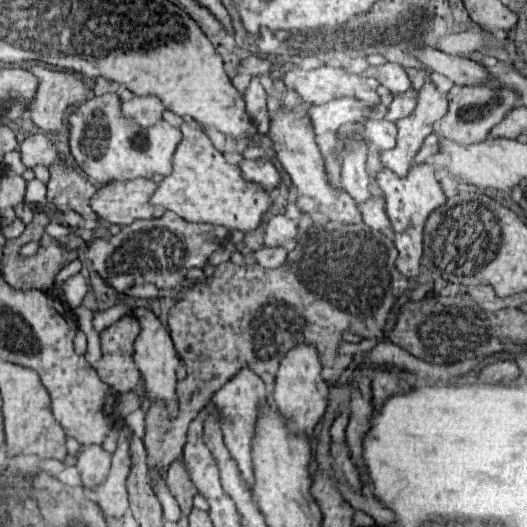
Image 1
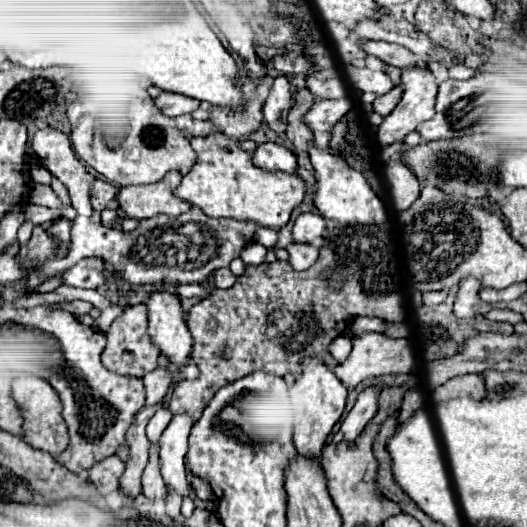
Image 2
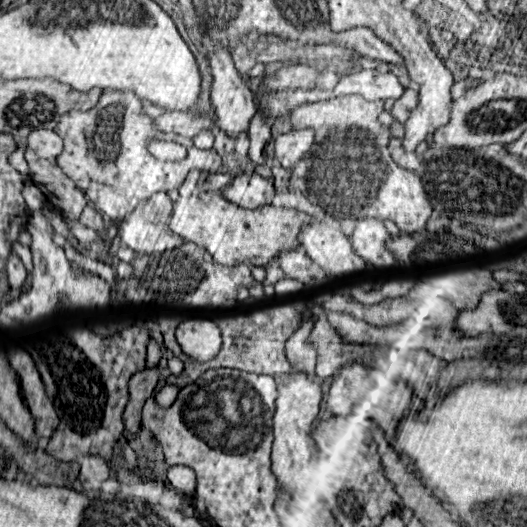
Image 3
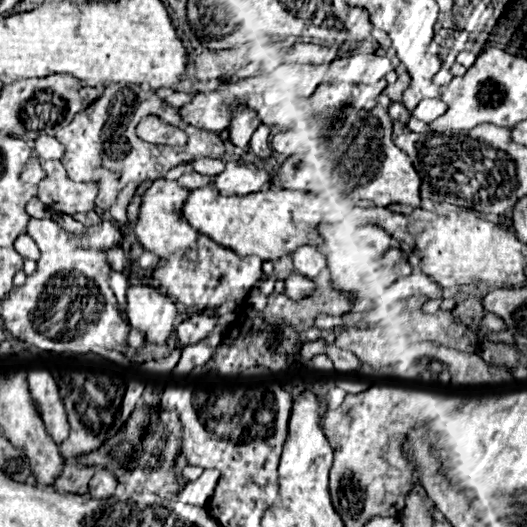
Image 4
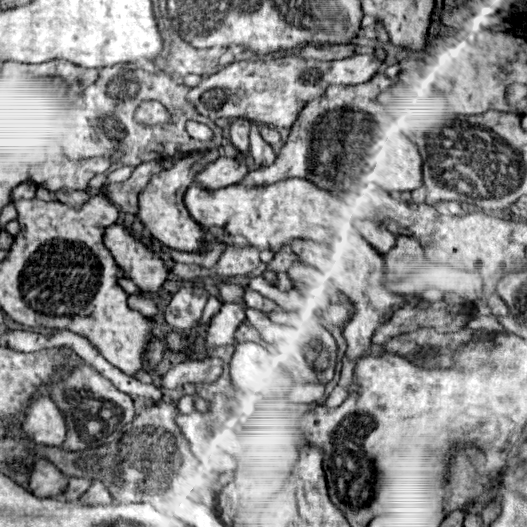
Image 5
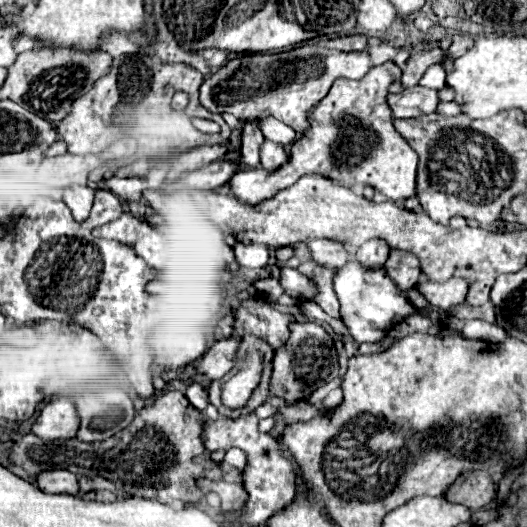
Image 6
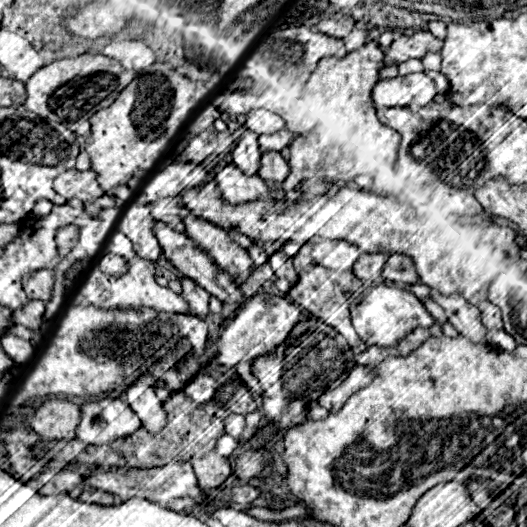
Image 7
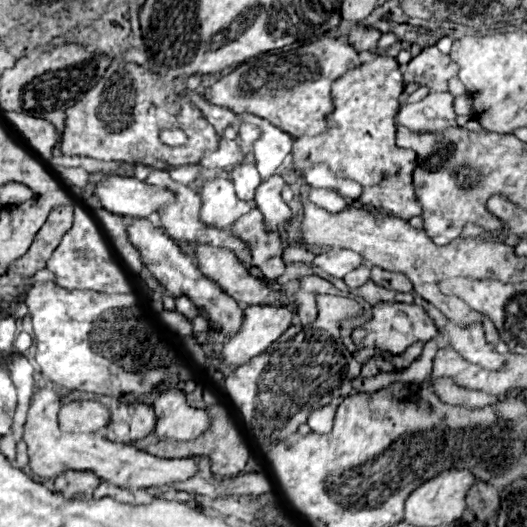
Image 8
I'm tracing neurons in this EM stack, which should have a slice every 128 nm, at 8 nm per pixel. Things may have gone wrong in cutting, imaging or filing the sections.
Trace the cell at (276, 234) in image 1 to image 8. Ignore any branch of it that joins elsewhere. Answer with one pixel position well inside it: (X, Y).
(338, 262)

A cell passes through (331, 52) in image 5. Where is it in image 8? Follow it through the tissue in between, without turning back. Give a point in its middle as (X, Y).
(364, 39)

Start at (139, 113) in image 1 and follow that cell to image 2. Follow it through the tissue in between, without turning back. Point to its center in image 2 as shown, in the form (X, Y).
(172, 106)

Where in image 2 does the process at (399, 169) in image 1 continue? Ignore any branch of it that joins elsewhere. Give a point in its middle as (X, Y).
(420, 87)

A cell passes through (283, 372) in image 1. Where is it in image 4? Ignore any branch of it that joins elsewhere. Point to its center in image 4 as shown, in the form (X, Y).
(305, 514)

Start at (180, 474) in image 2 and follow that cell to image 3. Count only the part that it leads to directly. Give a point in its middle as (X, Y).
(168, 396)

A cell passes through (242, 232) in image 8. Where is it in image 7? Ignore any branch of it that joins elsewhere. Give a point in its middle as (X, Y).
(283, 268)

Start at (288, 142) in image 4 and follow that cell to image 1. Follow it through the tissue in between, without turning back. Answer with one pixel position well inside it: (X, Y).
(343, 111)

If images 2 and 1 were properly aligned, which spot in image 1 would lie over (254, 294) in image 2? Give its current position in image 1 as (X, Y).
(238, 299)

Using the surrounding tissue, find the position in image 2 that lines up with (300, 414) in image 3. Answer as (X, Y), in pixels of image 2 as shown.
(320, 420)

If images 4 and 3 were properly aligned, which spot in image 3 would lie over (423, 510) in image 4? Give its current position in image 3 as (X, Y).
(420, 504)

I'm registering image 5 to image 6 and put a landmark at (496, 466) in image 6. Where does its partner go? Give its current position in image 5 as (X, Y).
(500, 461)

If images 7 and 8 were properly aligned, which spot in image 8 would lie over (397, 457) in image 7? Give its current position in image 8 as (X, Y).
(376, 468)

